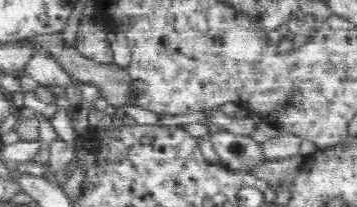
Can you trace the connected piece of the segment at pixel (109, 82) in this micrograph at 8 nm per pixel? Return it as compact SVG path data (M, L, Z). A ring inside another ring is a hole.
M61 33L42 35L36 37L36 42L40 48L48 48L53 53L53 57L59 60L60 65L75 78L80 78L84 84L91 84L96 86L103 98L113 108L120 106L125 107L135 105L138 101L138 90L133 86L133 81L129 71L126 68L121 68L119 65L112 64L99 64L84 58L79 55L76 48L66 48L62 44Z

